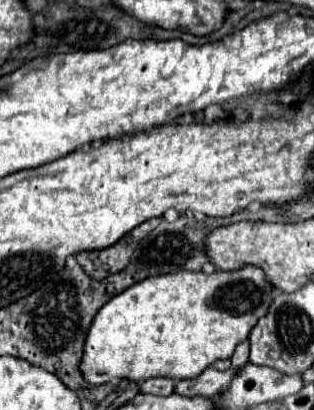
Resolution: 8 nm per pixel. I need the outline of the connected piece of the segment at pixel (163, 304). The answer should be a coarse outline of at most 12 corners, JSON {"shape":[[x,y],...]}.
{"shape":[[261,268],[145,278],[93,318],[93,386],[199,376],[271,304]]}

